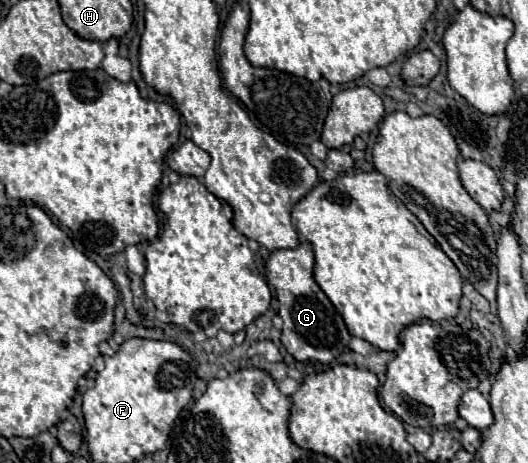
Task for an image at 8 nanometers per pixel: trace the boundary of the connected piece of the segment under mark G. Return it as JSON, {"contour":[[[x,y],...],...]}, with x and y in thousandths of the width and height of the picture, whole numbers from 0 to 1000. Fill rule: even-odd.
{"contour":[[[566,523],[563,536],[521,540],[502,566],[506,609],[521,622],[528,648],[528,683],[536,687],[532,739],[559,778],[604,778],[623,786],[646,760],[657,756],[665,721],[653,708],[650,687],[631,665],[623,644],[593,605],[593,536],[585,523]]]}

